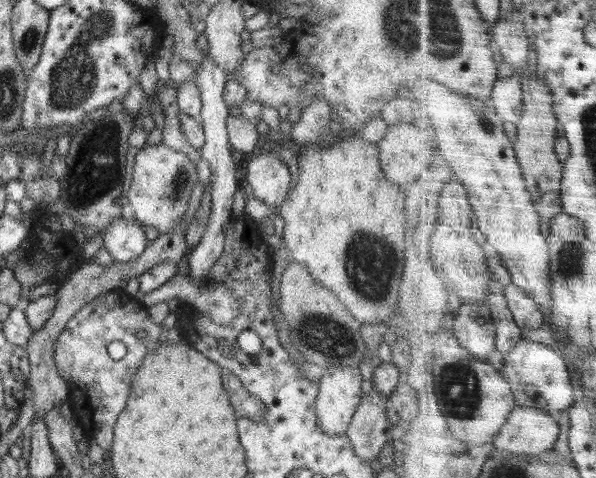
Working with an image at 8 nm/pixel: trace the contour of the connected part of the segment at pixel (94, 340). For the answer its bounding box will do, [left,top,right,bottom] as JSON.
[54,292,163,451]

